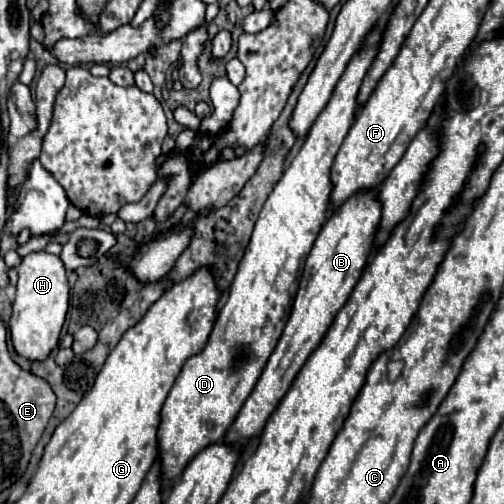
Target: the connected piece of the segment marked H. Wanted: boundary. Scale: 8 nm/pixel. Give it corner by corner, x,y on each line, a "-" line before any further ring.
36,251
22,259
16,267
18,285
14,299
14,313
10,319
10,337
18,355
28,357
32,361
42,361
50,355
50,351
58,345
60,331
66,319
68,301
70,301
70,285
66,277
64,263
58,255

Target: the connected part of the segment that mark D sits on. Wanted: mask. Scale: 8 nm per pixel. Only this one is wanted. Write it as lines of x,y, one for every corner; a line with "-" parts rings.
382,23
374,25
374,31
370,31
362,43
362,51
350,59
328,105
310,127
302,149
290,161
282,179
264,203
232,281
228,301
218,313
208,343
198,355
192,355
186,361
164,403
158,429
164,487
172,485
172,479
180,475
198,451
224,439
284,331
288,321
286,315
292,305
292,285
298,283
308,251
330,213
330,171
340,145
354,125
356,109
360,105
358,91
370,63
374,63
374,55
378,55
378,43
382,43

